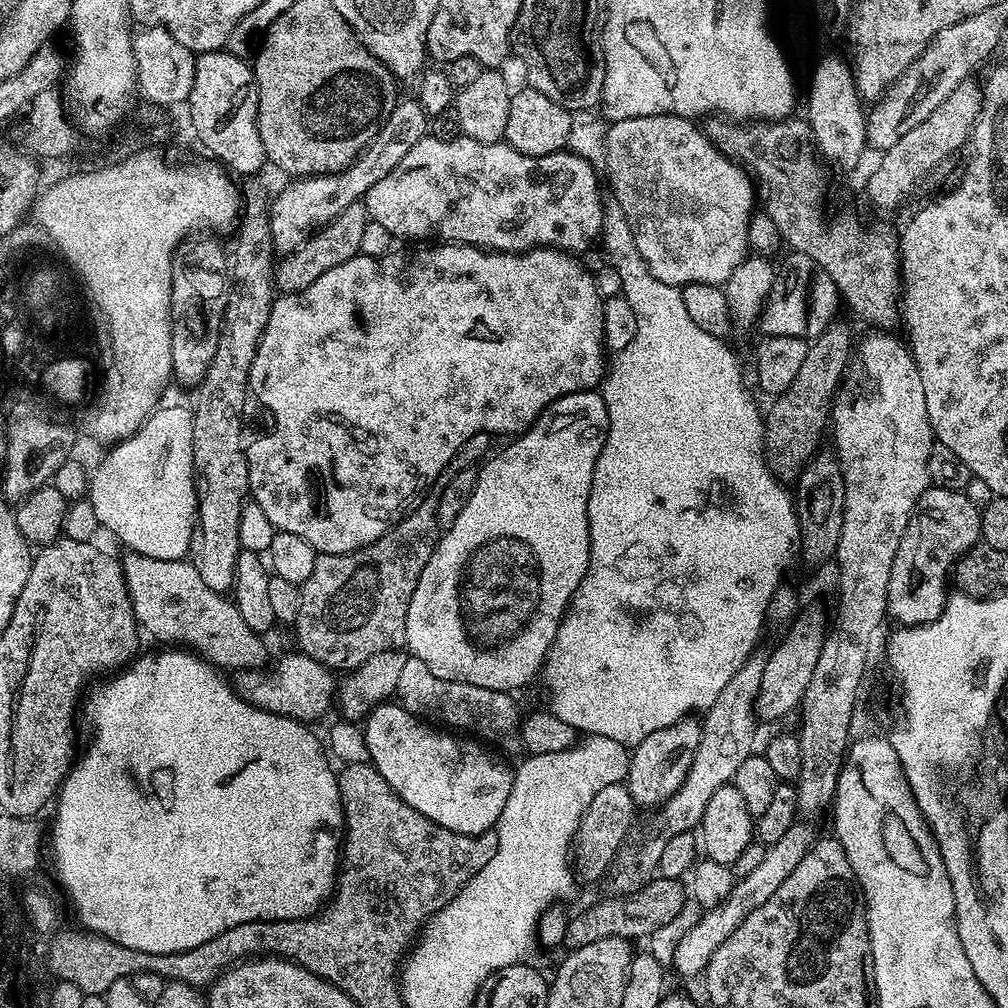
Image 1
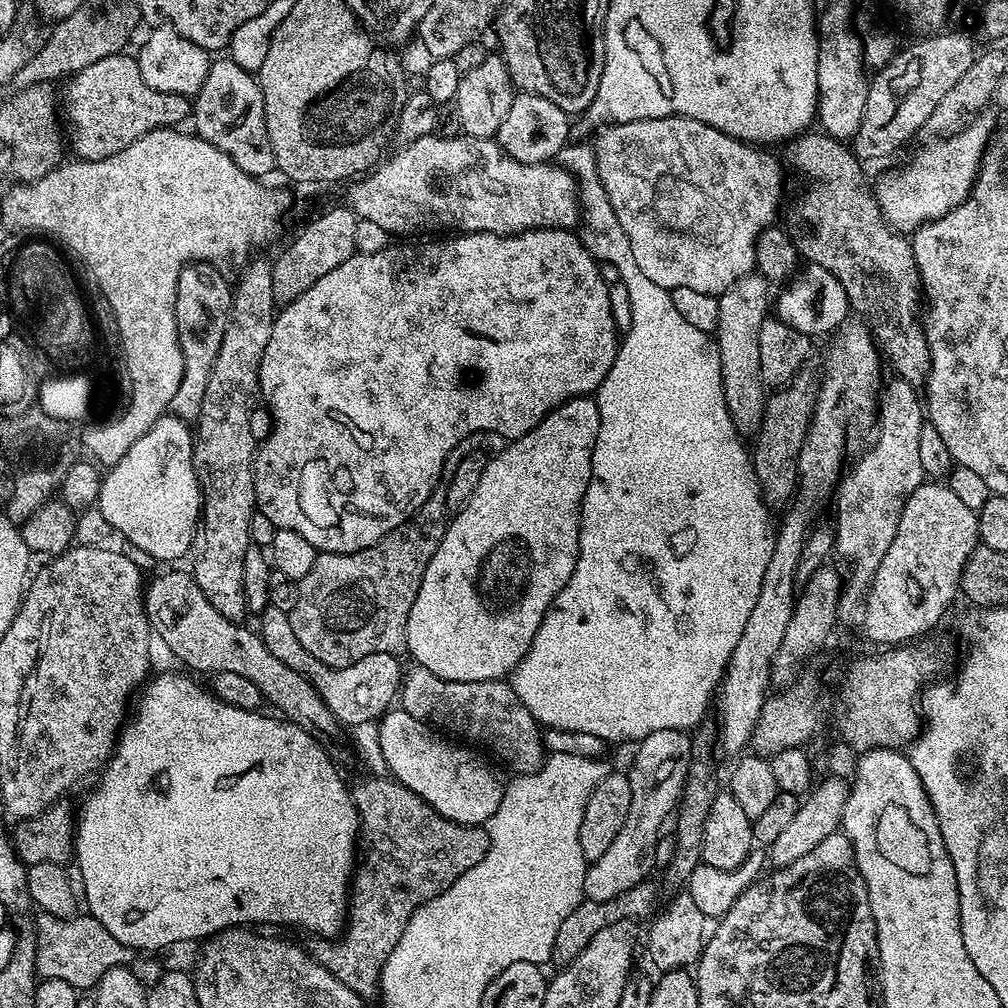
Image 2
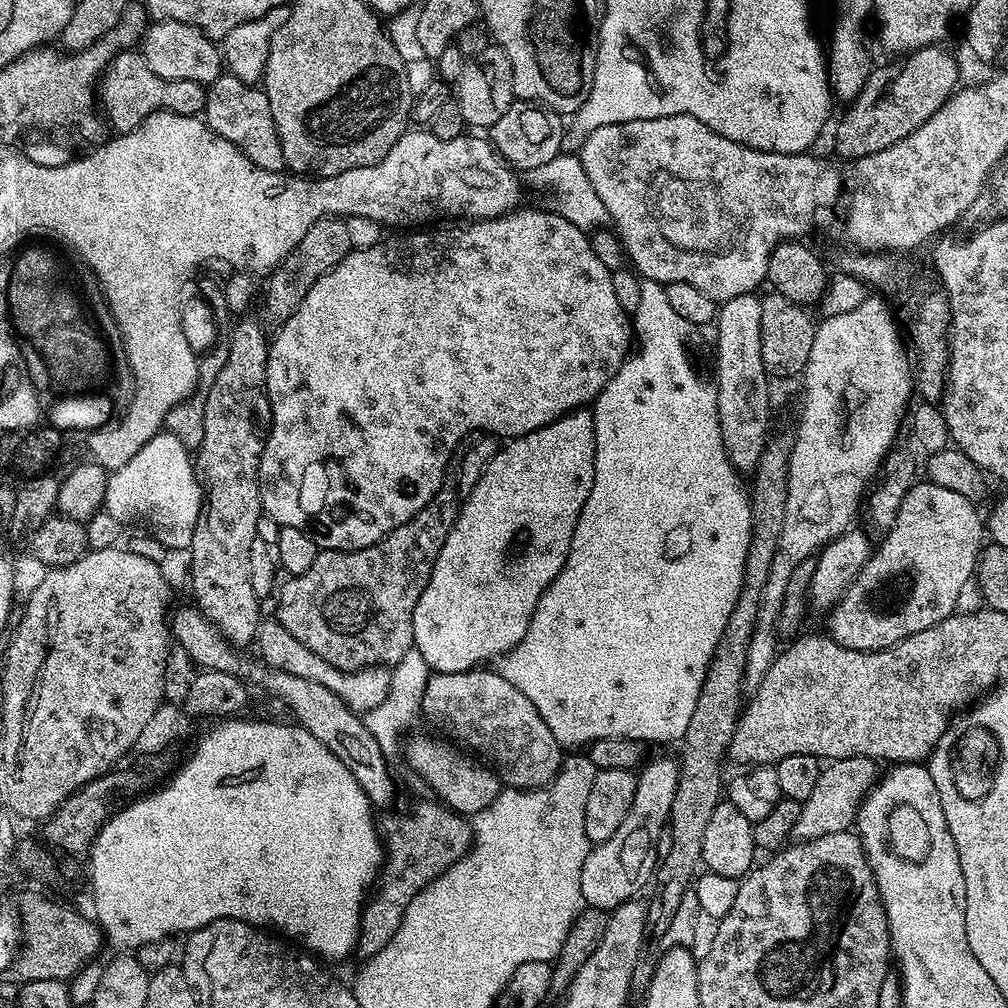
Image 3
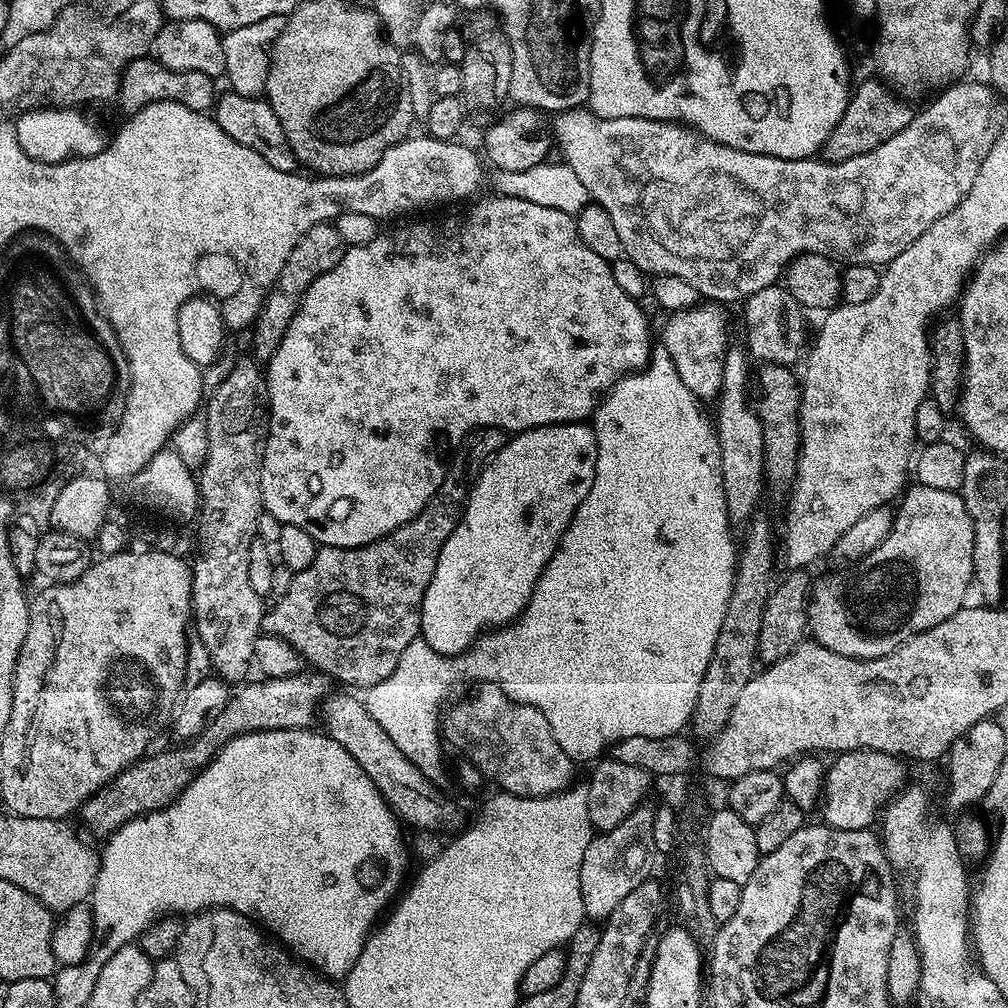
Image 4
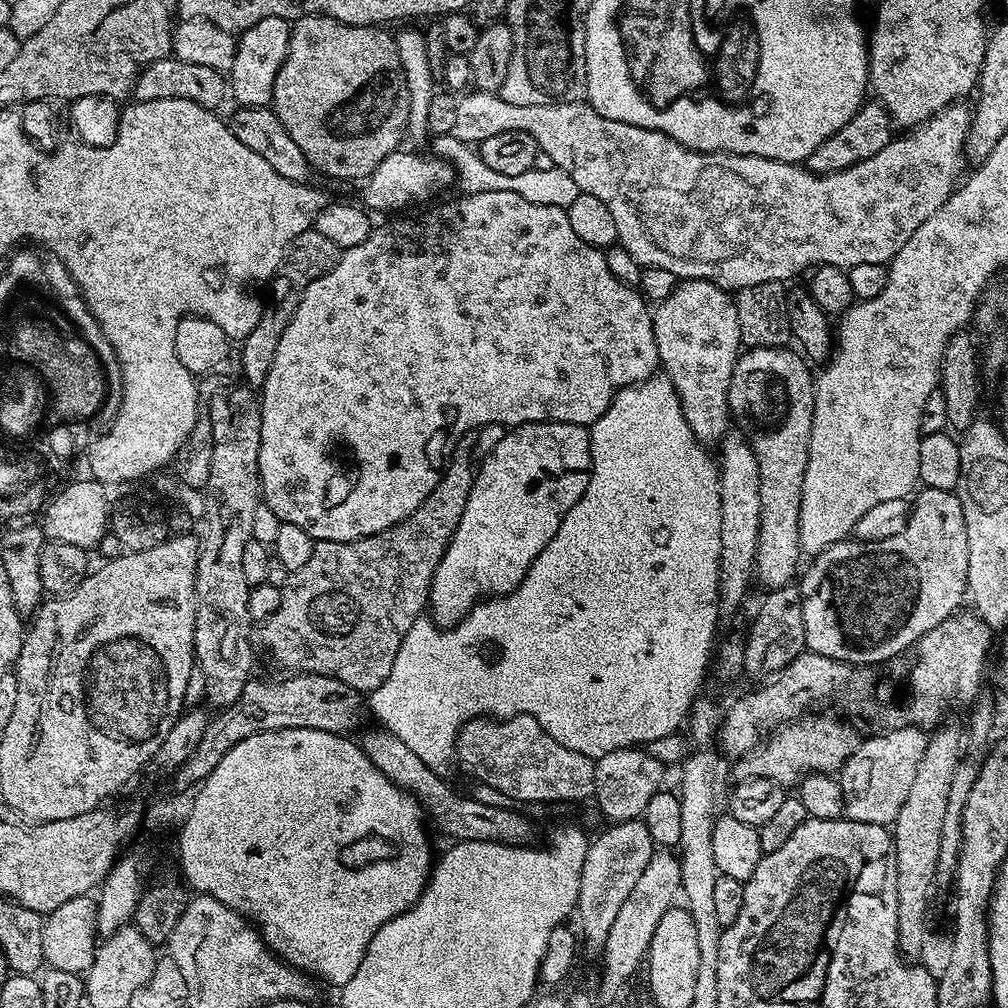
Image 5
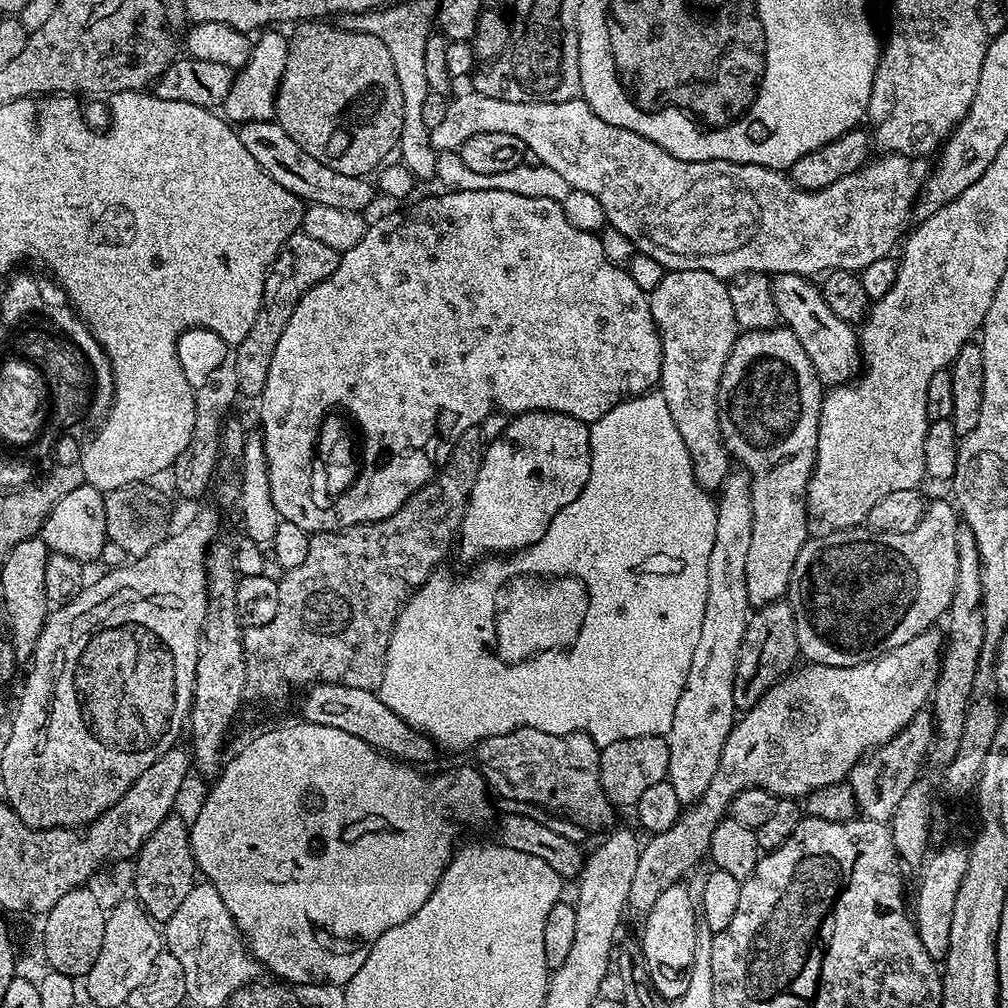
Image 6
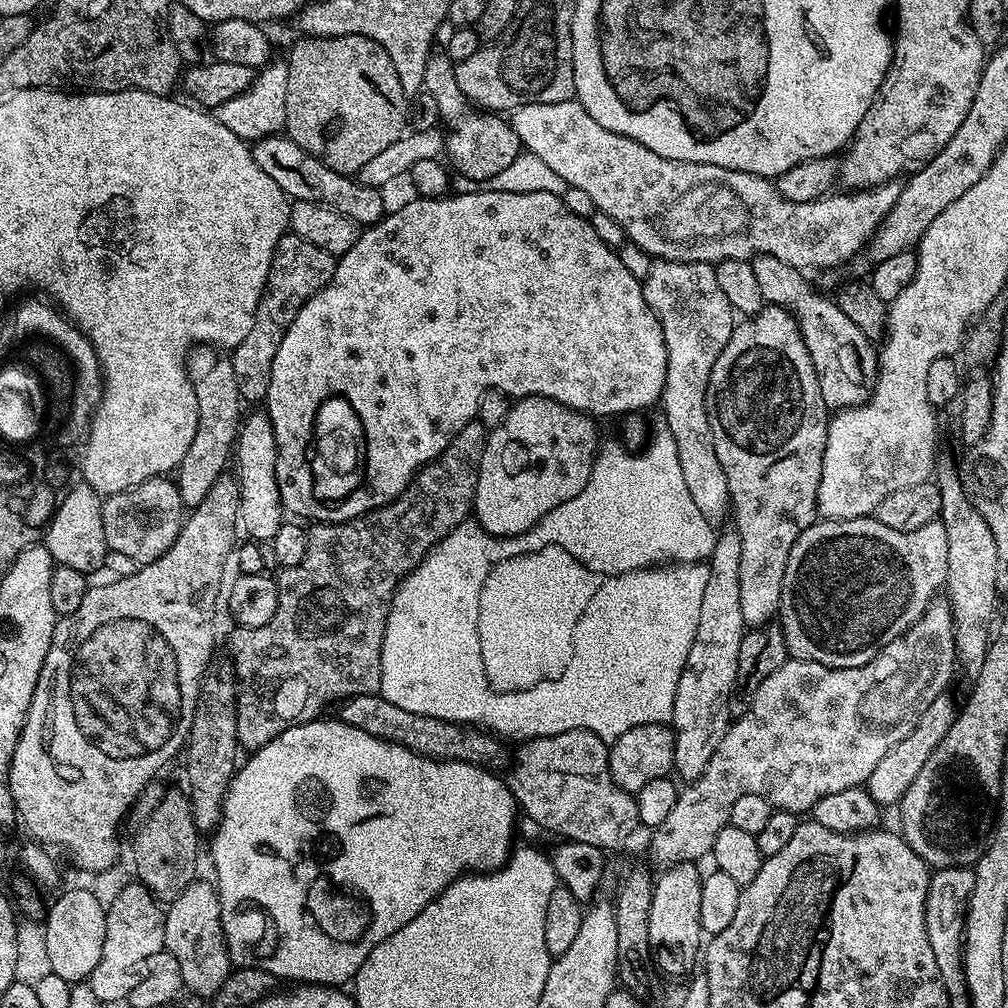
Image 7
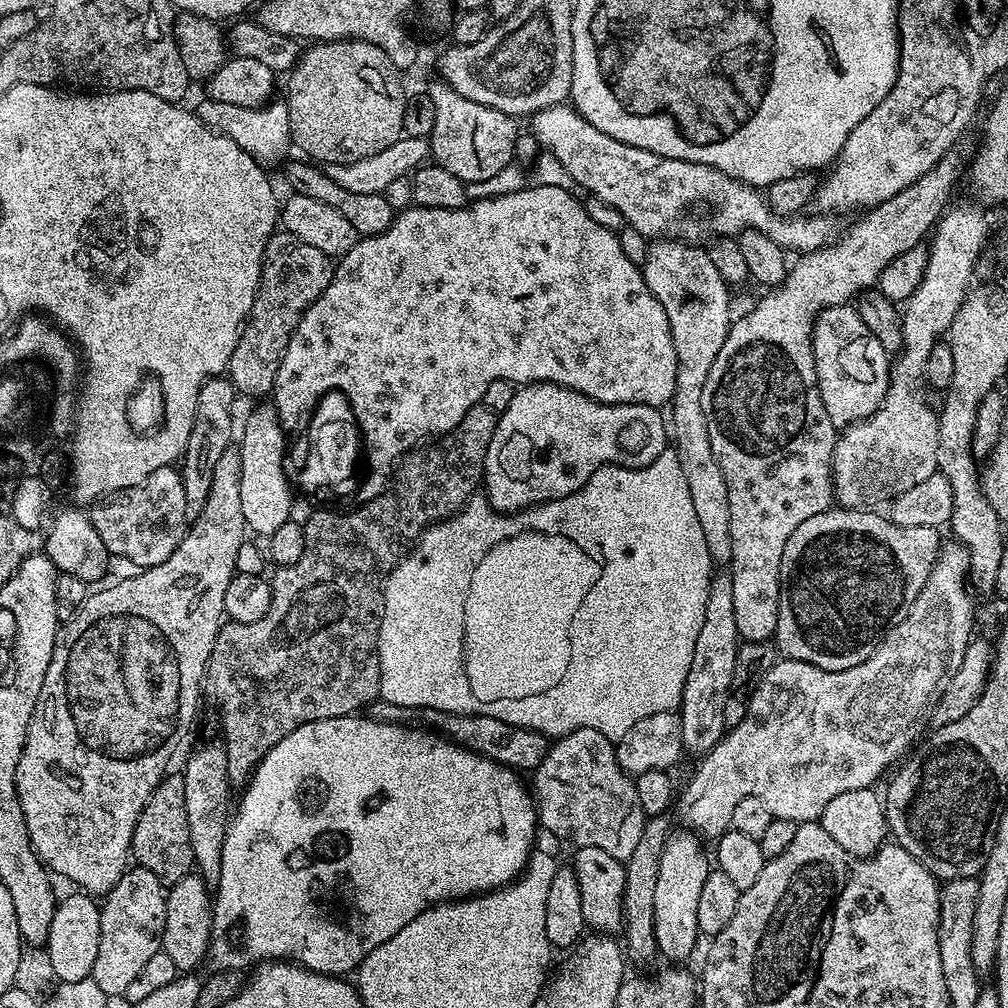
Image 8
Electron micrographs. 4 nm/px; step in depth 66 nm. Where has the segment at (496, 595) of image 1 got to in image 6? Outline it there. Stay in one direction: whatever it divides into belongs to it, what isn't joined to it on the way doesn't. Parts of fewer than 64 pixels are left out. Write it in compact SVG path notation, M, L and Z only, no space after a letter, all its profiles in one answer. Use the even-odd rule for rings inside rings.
M521 412L513 415L508 420L508 425L503 434L485 447L482 466L478 470L478 478L474 482L474 490L470 490L468 509L464 515L464 521L460 527L460 535L458 537L458 552L460 548L461 554L466 559L472 560L468 562L479 561L489 554L519 552L522 548L529 548L531 544L538 542L542 538L542 534L546 534L546 530L550 526L554 514L558 514L558 510L562 510L562 506L570 506L570 502L574 502L574 498L578 498L578 494L582 494L582 490L586 486L586 478L590 478L590 466L588 463L592 461L592 447L588 441L588 430L589 425L585 424L583 420L570 418L561 412Z

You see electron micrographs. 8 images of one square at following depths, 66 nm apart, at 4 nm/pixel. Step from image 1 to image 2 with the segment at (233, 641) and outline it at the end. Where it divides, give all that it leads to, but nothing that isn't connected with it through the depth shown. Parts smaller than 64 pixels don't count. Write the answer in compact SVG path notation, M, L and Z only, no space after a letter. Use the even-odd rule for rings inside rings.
M187 571L164 572L147 581L144 589L144 612L148 615L148 627L160 635L160 640L193 673L229 672L242 674L258 686L261 697L277 708L285 720L298 725L311 736L332 736L338 723L323 698L302 673L296 673L274 658L267 650L259 631L243 628L243 623L226 618L210 606L210 598L202 594L195 579Z

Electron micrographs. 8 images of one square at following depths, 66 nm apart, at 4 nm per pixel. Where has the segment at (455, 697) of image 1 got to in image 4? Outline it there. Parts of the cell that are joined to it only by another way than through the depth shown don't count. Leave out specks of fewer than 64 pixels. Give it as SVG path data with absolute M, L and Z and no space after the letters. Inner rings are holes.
M482 684L475 690L477 692L473 696L460 701L457 699L447 705L442 716L443 739L447 743L449 740L462 755L468 756L467 763L476 768L485 781L493 780L499 791L508 792L511 796L552 796L565 791L573 783L574 764L552 737L544 715L529 704L510 702L508 695L496 684Z

